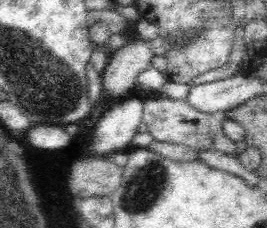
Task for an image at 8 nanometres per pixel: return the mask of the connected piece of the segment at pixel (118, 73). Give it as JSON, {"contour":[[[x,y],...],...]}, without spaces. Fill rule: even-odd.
{"contour":[[[136,37],[114,50],[101,74],[104,95],[123,98],[136,87],[138,74],[150,67],[152,54],[163,57],[166,50],[165,41],[159,37],[152,43]]]}

